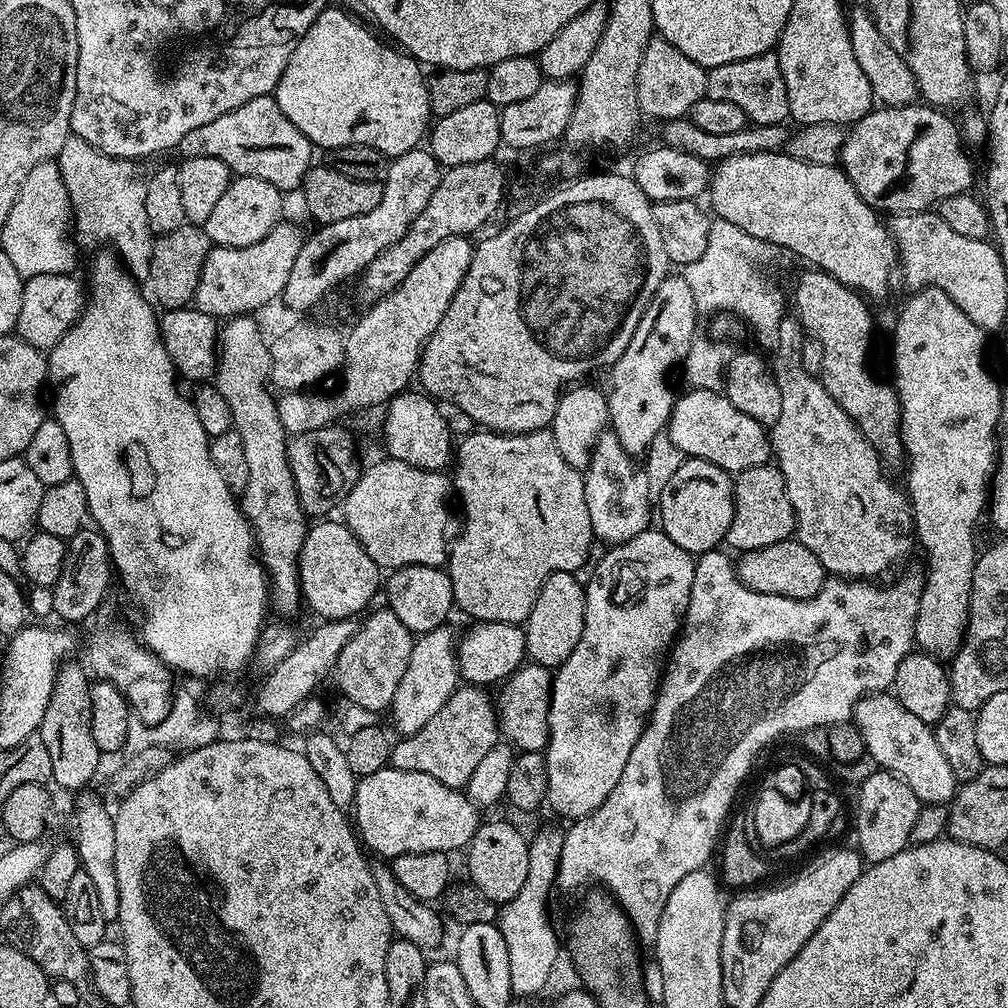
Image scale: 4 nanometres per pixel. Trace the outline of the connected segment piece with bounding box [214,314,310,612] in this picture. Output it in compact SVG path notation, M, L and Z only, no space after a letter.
M252 314L233 316L223 321L218 332L218 355L216 358L216 375L214 383L218 394L226 398L230 405L233 429L242 438L242 446L246 446L246 463L250 466L250 478L246 482L238 503L244 511L249 526L255 535L259 555L270 585L270 604L273 609L288 612L302 604L300 590L300 551L310 527L309 517L300 506L298 490L295 488L291 468L288 466L288 446L290 437L282 426L276 410L277 397L268 393L270 389L270 350L269 341L264 340L260 328L256 325L257 317Z

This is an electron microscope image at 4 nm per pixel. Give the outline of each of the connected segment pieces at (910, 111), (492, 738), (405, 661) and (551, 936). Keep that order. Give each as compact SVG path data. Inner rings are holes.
M924 102L905 104L903 106L877 107L875 110L865 114L862 119L857 120L855 124L847 129L844 145L840 151L839 167L844 169L844 172L850 178L850 182L858 190L860 197L880 214L885 214L884 212L888 212L887 214L927 212L935 209L936 205L939 204L941 200L945 200L951 196L963 196L971 189L968 187L972 184L972 160L964 153L964 151L966 151L966 145L960 135L957 121L955 119L952 121L948 116L951 115L945 114L941 109L931 107Z
M480 686L457 687L422 730L393 743L391 767L418 770L418 774L430 774L430 778L438 778L438 782L451 788L467 789L470 774L474 774L478 762L498 742L496 706L493 697L484 692L487 691Z
M380 606L377 612L371 612L363 617L364 621L359 621L354 638L350 638L346 646L342 646L334 677L336 676L336 684L348 704L383 714L391 709L395 691L410 663L414 634L406 630L406 626L402 626L398 614L394 614L387 606Z
M548 824L536 833L531 833L528 841L530 863L526 866L526 882L522 890L514 894L505 904L499 905L498 927L506 942L506 954L510 954L510 986L516 998L533 998L548 984L556 959L562 952L562 940L556 937L552 920L548 917L548 895L556 888L556 875L562 858L562 842L565 829L556 824Z

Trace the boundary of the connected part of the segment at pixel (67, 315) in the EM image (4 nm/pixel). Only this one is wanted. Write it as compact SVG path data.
M38 274L27 277L22 290L22 311L18 313L15 335L30 342L30 346L51 350L84 313L86 288L74 277L72 274Z

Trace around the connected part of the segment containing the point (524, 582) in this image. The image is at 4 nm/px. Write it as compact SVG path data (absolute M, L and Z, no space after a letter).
M473 430L459 441L454 452L454 468L455 464L454 488L462 509L462 527L446 561L455 607L473 616L471 619L476 622L523 625L530 610L534 610L542 582L555 572L579 573L594 545L581 469L570 466L562 458L558 442L554 442L548 430L515 434Z

